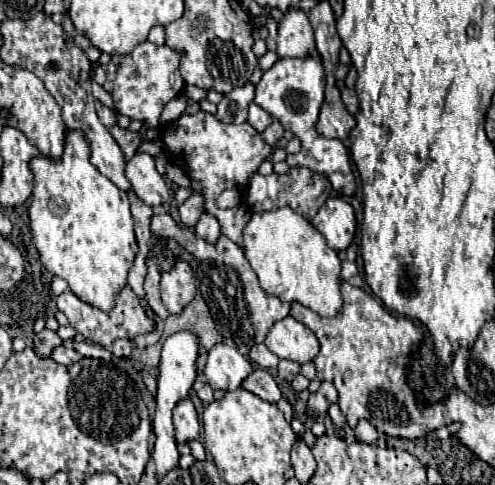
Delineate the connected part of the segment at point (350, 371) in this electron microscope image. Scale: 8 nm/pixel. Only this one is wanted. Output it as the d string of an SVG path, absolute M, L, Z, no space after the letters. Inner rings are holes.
M347 281L341 283L341 295L343 307L335 317L321 317L299 303L291 303L291 317L317 335L321 343L321 351L313 359L317 379L331 381L337 387L339 407L349 427L355 429L359 419L367 419L379 433L417 439L455 421L455 401L451 397L435 405L419 405L407 387L405 365L415 345L423 339L419 327L409 318L395 317L375 297Z

